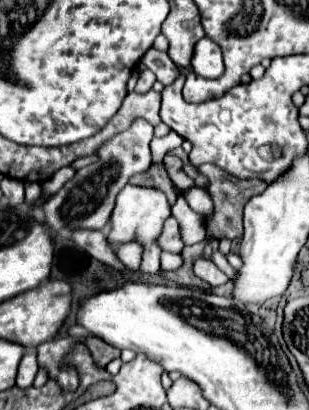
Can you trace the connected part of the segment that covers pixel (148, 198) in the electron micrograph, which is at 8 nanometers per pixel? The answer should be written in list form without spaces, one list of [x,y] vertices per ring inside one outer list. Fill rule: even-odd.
[[[128,184],[116,198],[116,206],[110,216],[110,232],[106,238],[110,244],[120,244],[128,240],[144,240],[144,256],[142,256],[140,270],[146,274],[156,274],[160,270],[160,248],[154,244],[154,240],[160,234],[162,224],[168,216],[170,216],[170,206],[162,192],[154,188],[140,188],[140,186]]]

